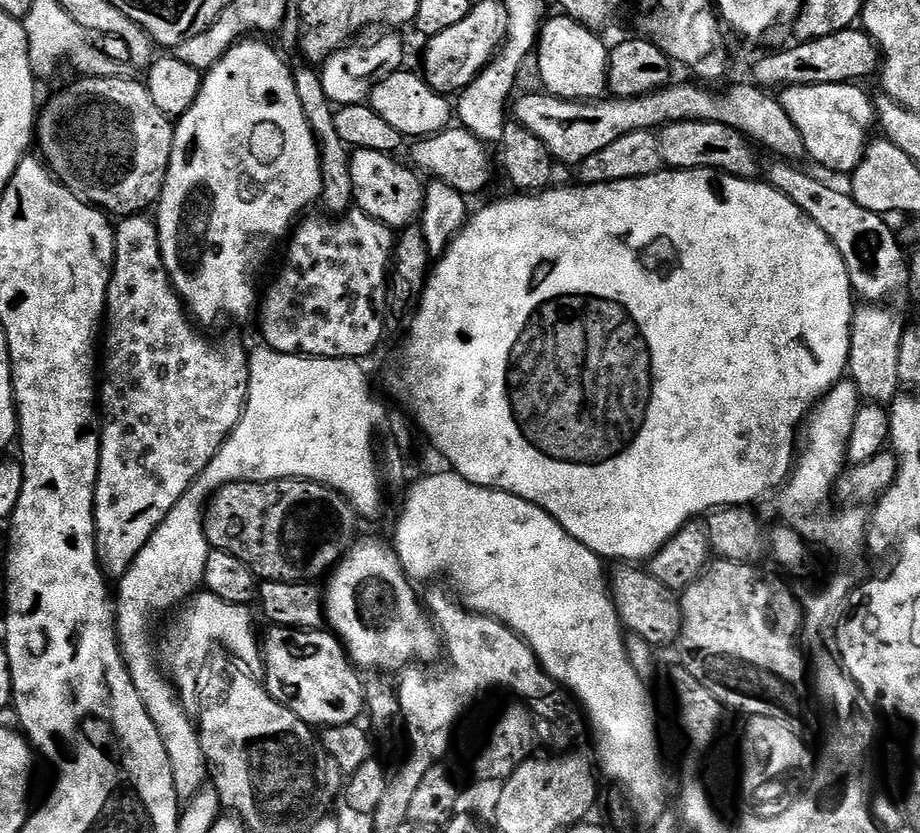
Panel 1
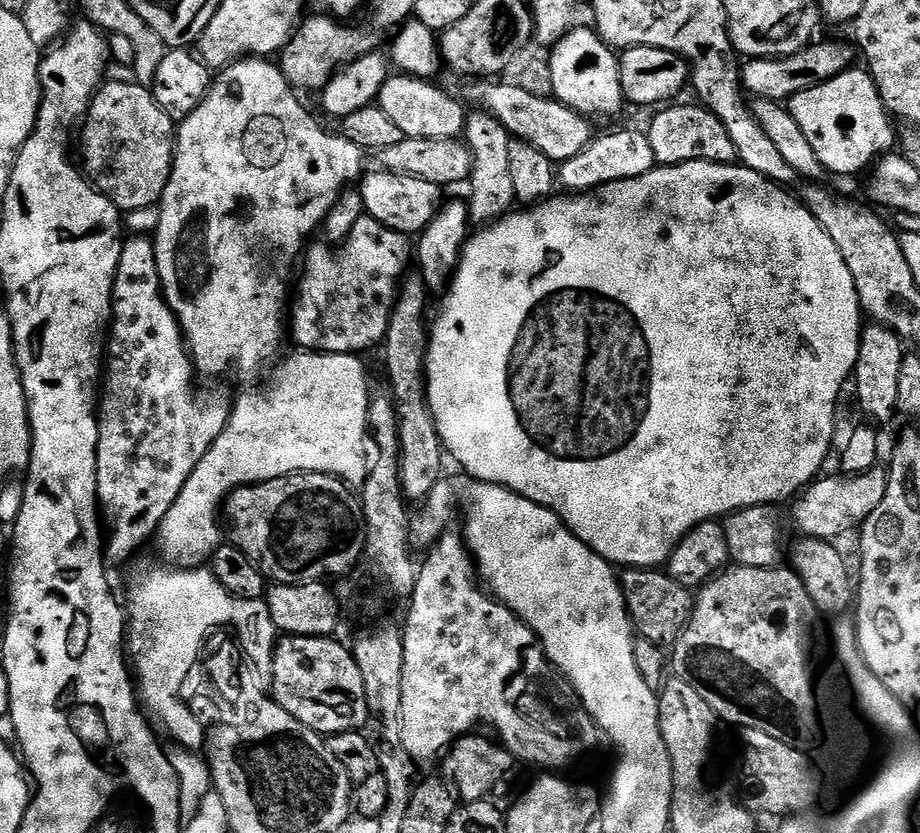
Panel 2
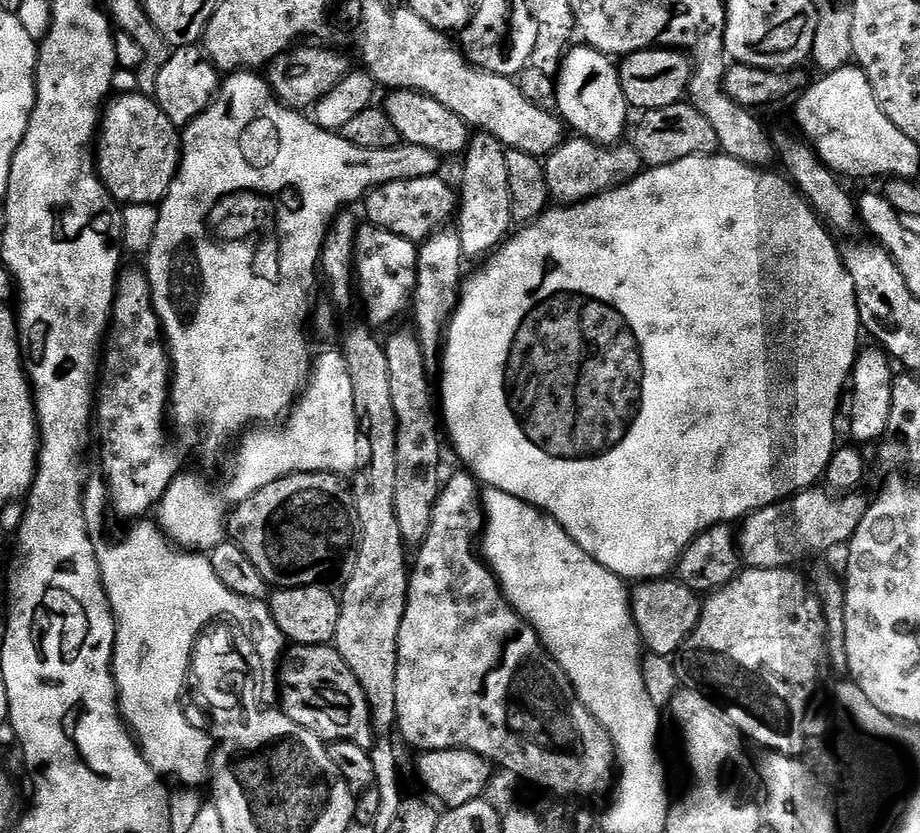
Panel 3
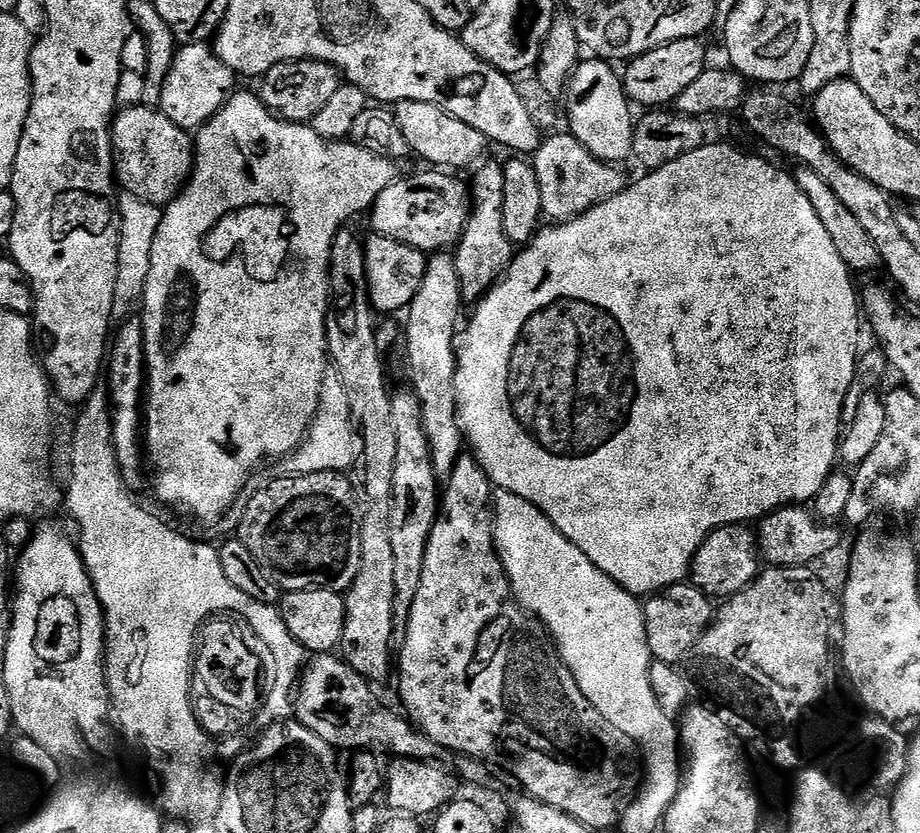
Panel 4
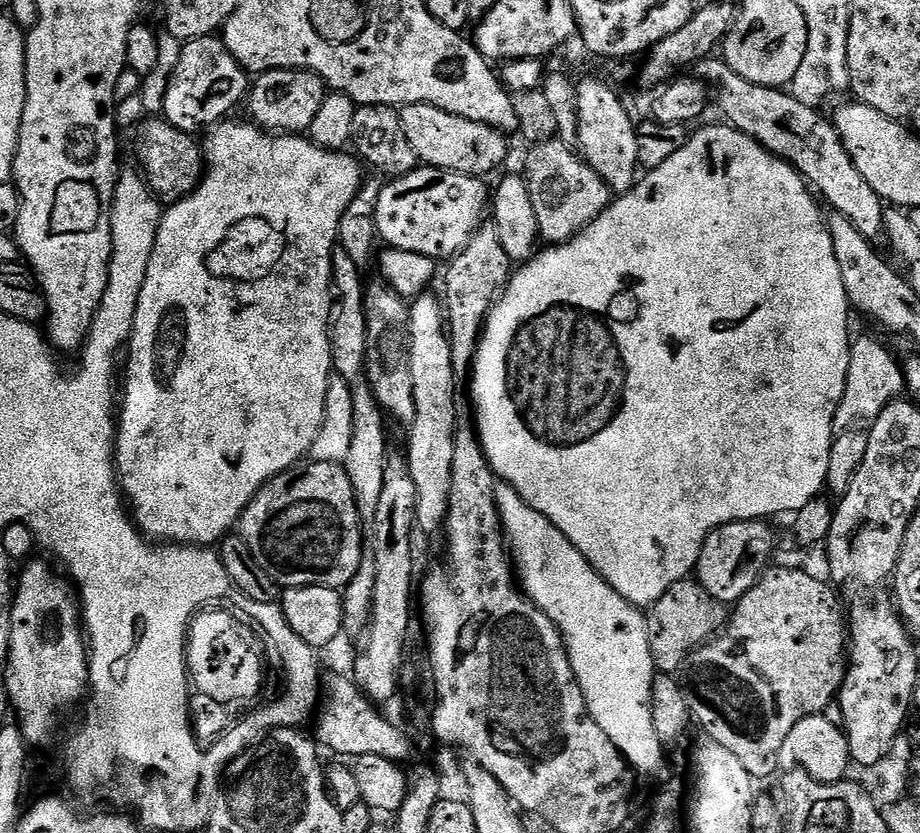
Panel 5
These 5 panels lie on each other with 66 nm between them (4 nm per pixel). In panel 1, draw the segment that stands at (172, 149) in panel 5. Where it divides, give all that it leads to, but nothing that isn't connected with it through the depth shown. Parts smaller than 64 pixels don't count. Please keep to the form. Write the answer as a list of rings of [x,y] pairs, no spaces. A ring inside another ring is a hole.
[[[88,76],[50,97],[48,105],[39,109],[34,136],[48,171],[77,198],[113,217],[127,218],[143,213],[147,204],[155,205],[159,201],[168,173],[173,131],[170,117],[154,106],[147,83],[139,84],[124,76]]]

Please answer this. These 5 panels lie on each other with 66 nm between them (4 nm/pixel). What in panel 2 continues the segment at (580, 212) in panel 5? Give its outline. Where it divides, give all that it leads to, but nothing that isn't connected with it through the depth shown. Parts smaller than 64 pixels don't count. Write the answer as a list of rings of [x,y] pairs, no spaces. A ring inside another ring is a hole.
[[[643,131],[612,132],[609,136],[597,135],[574,158],[563,161],[558,168],[558,180],[565,184],[572,194],[590,192],[603,184],[618,182],[626,178],[638,178],[650,169],[657,167],[654,152],[650,150],[650,142]]]

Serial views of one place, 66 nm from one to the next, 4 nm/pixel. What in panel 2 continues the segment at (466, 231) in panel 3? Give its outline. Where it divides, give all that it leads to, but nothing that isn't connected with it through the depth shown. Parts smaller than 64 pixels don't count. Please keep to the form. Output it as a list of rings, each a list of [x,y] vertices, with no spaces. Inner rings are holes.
[[[472,111],[467,113],[462,133],[463,143],[467,144],[468,152],[472,156],[472,175],[466,181],[466,189],[468,188],[466,203],[471,223],[476,226],[487,226],[508,215],[517,203],[514,182],[510,178],[509,150],[513,137],[508,135],[502,122],[493,120],[488,112]]]

